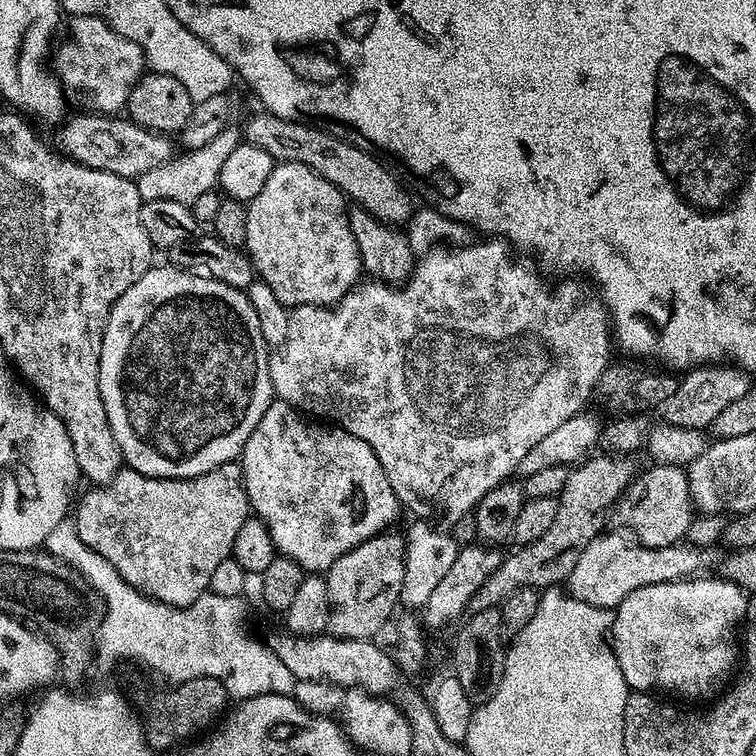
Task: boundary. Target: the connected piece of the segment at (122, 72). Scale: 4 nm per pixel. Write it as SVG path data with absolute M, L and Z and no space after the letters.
M73 16L70 23L68 41L54 52L55 75L65 89L77 88L93 113L119 113L127 105L134 85L145 75L143 50L97 16Z

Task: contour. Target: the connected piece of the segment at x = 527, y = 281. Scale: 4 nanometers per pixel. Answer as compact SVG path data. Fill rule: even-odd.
M499 238L481 240L484 240L481 244L436 246L425 251L428 253L415 261L412 275L399 286L360 282L345 294L339 304L327 308L303 304L291 309L286 342L275 345L268 357L268 380L272 383L273 393L297 412L312 418L323 418L362 438L362 442L374 450L378 462L382 462L382 470L386 470L386 478L401 505L407 511L409 508L413 517L429 522L439 521L439 516L446 522L452 522L471 513L491 488L509 479L519 469L522 458L526 458L526 454L530 454L530 450L534 450L546 434L562 426L566 418L580 415L587 405L584 403L593 399L596 383L614 356L614 329L599 295L592 293L591 296L576 278L561 279L564 280L561 284L548 288L547 282L527 264L527 259L515 260L512 257L513 249L505 241Z

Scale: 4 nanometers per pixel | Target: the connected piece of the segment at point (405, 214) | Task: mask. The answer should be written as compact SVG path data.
M263 110L257 111L257 116L252 116L244 124L243 139L247 143L254 146L262 146L262 150L266 150L271 154L273 161L276 162L298 162L304 164L310 170L314 170L322 178L326 178L326 182L330 182L344 193L349 201L352 201L357 207L364 208L371 216L378 218L383 224L393 226L407 225L408 221L414 215L414 207L412 208L412 196L371 156L371 151L363 152L360 148L355 148L352 144L347 144L340 136L335 136L332 132L323 132L320 128L311 128L311 123L301 122L300 120L283 120L278 118L272 112Z

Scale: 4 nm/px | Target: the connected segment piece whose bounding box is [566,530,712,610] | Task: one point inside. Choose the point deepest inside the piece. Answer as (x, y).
(616, 563)

